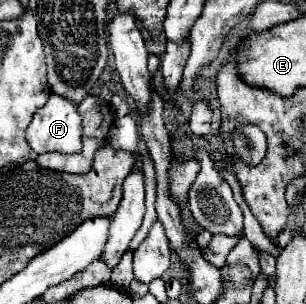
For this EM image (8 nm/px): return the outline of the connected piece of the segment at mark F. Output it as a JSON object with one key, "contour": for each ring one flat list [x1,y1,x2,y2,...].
{"contour":[[52,94,42,106,28,130,26,140,36,154,44,152,62,152,74,154,82,148,82,120,76,110,76,104]]}

